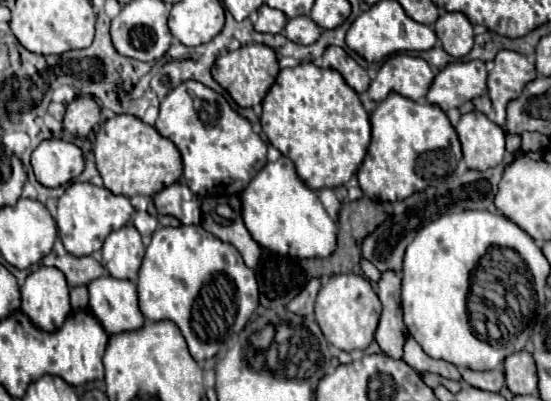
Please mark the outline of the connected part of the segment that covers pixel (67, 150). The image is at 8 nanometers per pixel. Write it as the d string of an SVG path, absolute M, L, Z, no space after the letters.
M56 138L40 142L32 152L32 168L36 180L44 186L56 188L68 184L84 170L82 150L72 142Z

